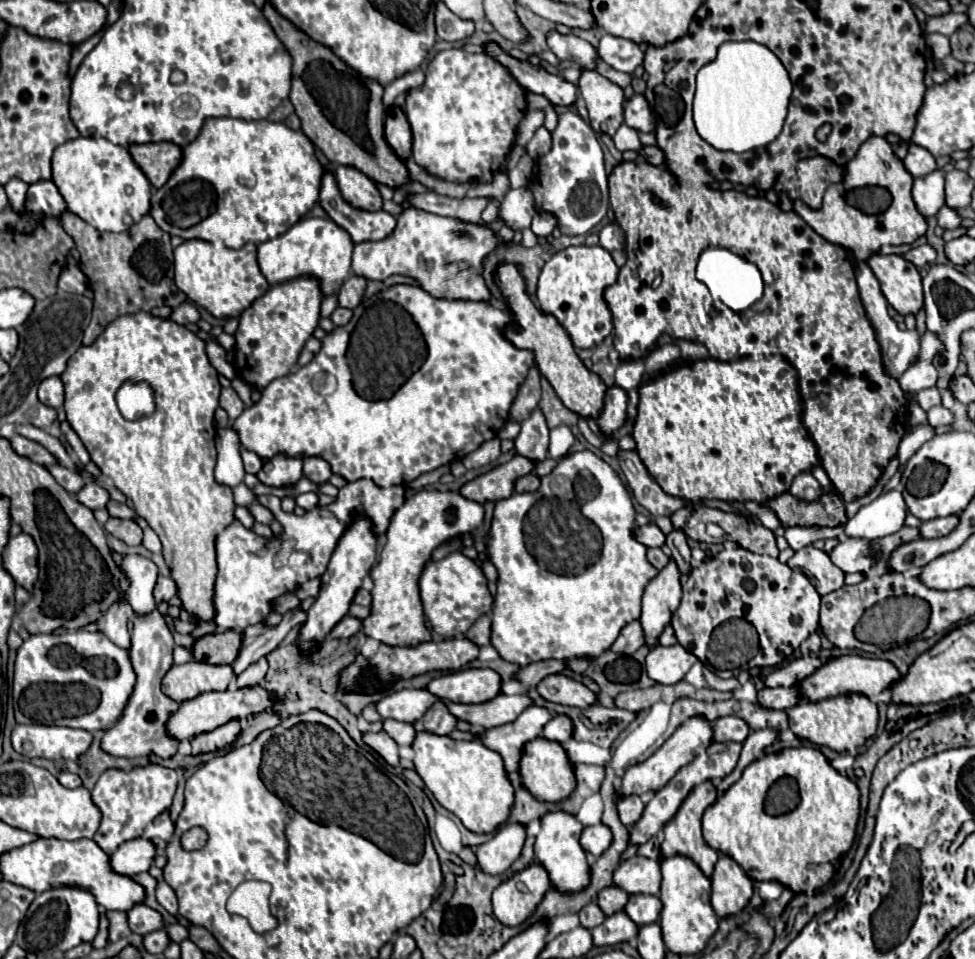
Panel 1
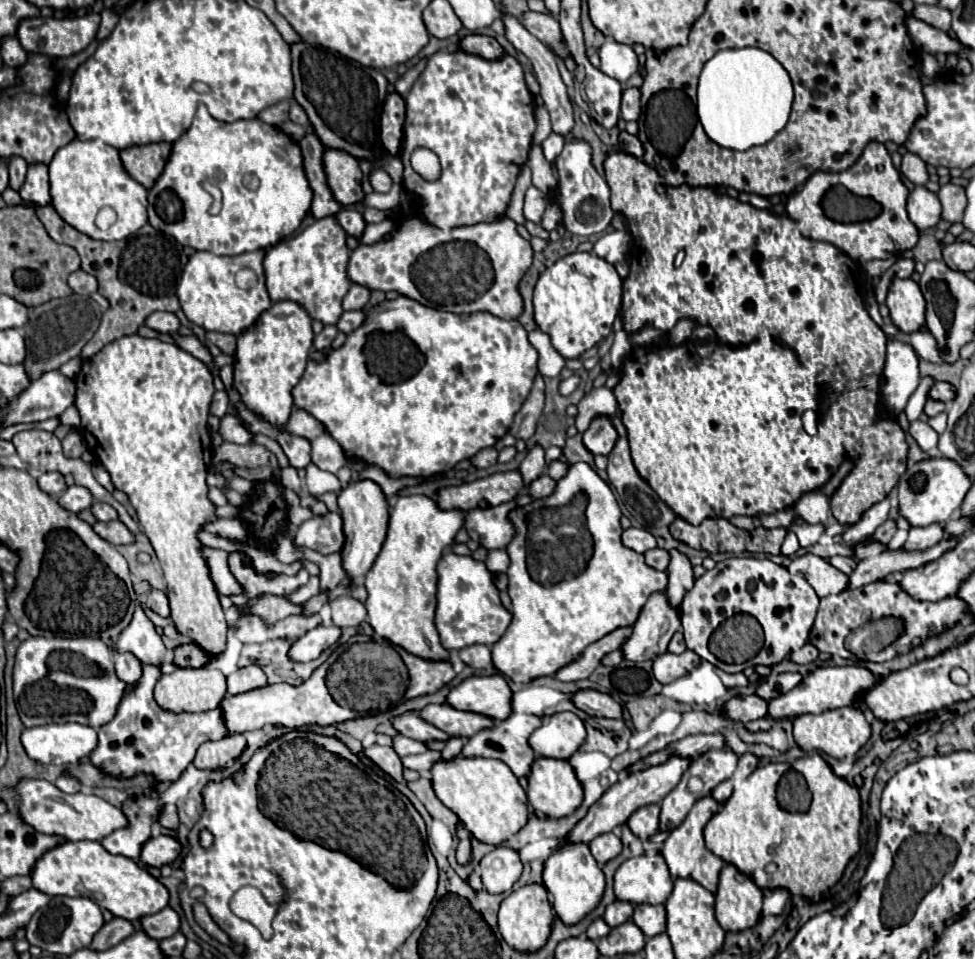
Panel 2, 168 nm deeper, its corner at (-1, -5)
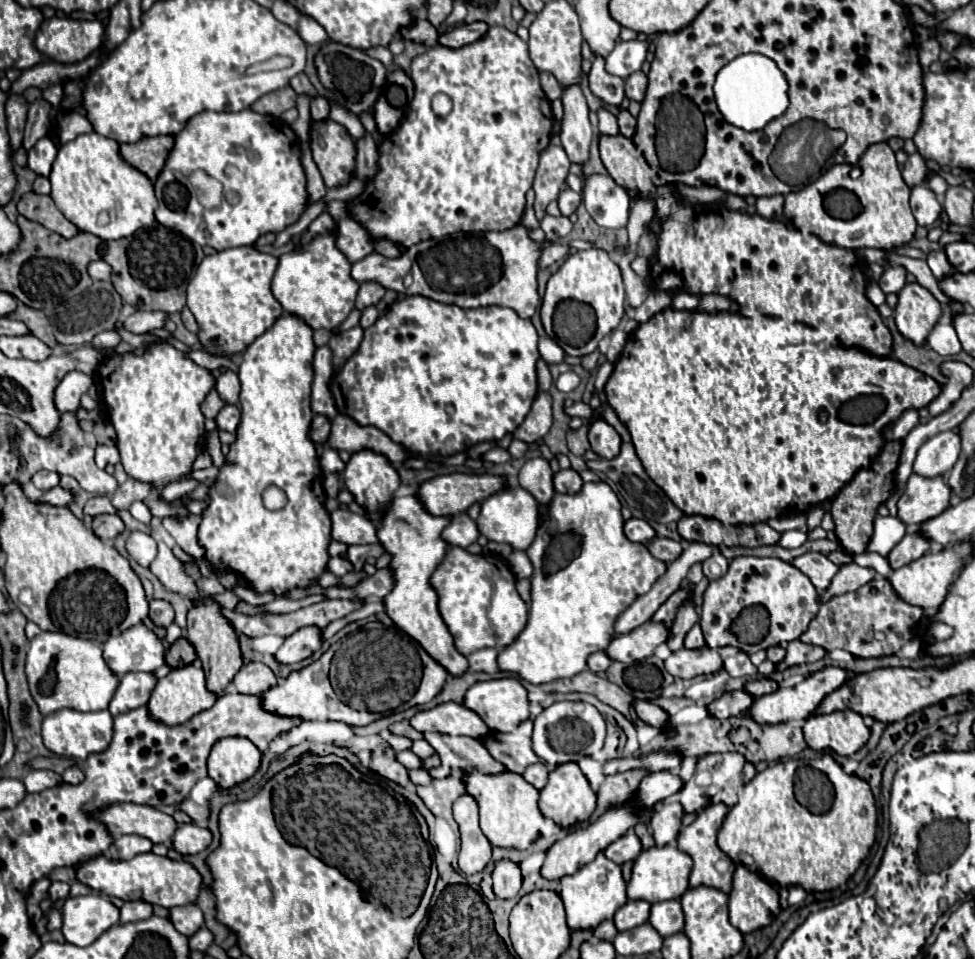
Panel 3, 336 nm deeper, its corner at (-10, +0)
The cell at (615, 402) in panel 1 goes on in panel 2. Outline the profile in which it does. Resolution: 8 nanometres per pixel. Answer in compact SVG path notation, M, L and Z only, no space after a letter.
M607 415L595 417L583 433L583 443L593 455L609 455L617 441L617 431Z

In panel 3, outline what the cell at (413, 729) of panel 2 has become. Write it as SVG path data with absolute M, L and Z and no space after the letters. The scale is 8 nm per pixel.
M428 732L424 738L432 744L436 754L440 756L442 766L450 768L450 772L478 772L478 774L504 774L506 766L490 756L490 752L482 746L480 740L468 736L446 736Z

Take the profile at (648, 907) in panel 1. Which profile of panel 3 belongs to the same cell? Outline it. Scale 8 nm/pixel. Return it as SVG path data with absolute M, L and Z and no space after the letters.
M666 900L666 902L652 904L650 924L664 938L670 934L682 932L684 930L684 914L682 914L680 902L678 900Z

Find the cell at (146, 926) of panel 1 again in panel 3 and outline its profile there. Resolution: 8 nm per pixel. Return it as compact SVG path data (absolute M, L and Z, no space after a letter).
M186 904L186 906L172 908L170 918L172 918L176 930L182 932L184 936L190 936L204 926L204 914L202 914L200 908L196 908L196 904Z

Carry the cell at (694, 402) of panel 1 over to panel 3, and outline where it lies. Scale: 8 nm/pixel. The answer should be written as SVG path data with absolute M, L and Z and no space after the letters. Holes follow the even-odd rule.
M664 308L664 310L660 310L660 312L656 312L656 314L654 314L654 316L652 316L652 318L650 318L650 320L648 320L648 322L642 322L642 324L640 324L640 326L638 326L638 328L636 328L636 330L634 330L634 332L632 332L632 334L630 334L630 336L628 336L628 342L626 342L626 346L624 346L624 350L622 350L622 354L620 354L620 358L618 358L618 360L616 360L616 364L614 364L614 370L612 370L612 374L610 374L610 378L608 378L608 382L606 382L606 386L604 386L604 394L606 394L606 402L608 402L608 404L610 404L610 406L612 406L612 408L614 408L614 412L616 412L616 414L618 414L618 418L620 418L620 420L622 420L622 424L624 424L624 426L626 426L626 428L628 428L628 430L630 430L630 434L632 434L632 444L634 444L634 448L636 448L636 454L638 454L638 458L640 458L640 460L642 460L642 466L644 466L644 470L646 470L646 474L648 474L648 476L650 476L650 478L652 478L652 480L654 480L654 484L658 484L658 486L660 486L660 488L662 488L662 490L664 490L664 492L666 492L666 494L668 494L668 498L670 498L670 500L672 500L672 502L674 502L674 504L676 504L676 506L678 506L678 508L680 508L680 510L682 510L682 512L684 512L684 514L700 514L700 516L708 516L708 518L716 518L716 520L720 520L720 522L722 522L722 524L746 524L746 526L752 526L752 524L758 524L758 522L766 522L766 520L770 520L770 518L784 518L784 516L796 516L796 514L804 514L804 512L808 512L808 506L810 506L810 508L812 508L812 506L818 506L818 504L824 504L824 502L830 502L830 500L832 500L832 498L834 498L834 494L838 494L838 490L840 490L840 488L842 488L842 486L844 486L844 484L846 484L846 482L850 482L850 478L854 478L854 474L856 474L856 472L858 472L858 470L862 470L862 468L868 468L868 466L870 466L870 464L872 464L872 460L874 460L874 458L876 458L876 456L878 456L878 454L880 454L880 448L882 448L882 446L884 446L884 438L882 438L882 430L884 430L884 428L886 428L886 426L890 426L890 424L894 424L894 422L896 422L896 420L898 420L898 418L900 418L900 414L902 414L902 412L904 412L904 410L910 410L910 408L914 408L914 410L918 410L918 408L924 408L924 406L928 406L928 404L930 404L930 402L932 402L932 400L934 400L934 398L936 398L936 396L938 396L938 394L940 394L940 384L938 384L938 382L936 382L936 380L932 380L932 378L930 378L930 376L926 376L926 374L922 374L922 372L918 372L918 370L914 370L914 368L910 368L910 366L906 366L906 364L902 364L902 362L900 362L900 360L896 360L896 358L870 358L870 354L862 354L862 350L846 350L846 346L838 346L838 338L834 338L834 336L828 336L828 338L822 338L822 334L820 334L820 332L818 332L818 330L814 330L814 328L810 328L810 326L806 326L806 324L802 324L802 322L792 322L792 320L784 320L784 318L772 318L772 316L752 316L752 318L750 318L750 316L744 316L744 314L740 314L740 312L700 312L700 310L692 310L692 312L690 312L690 310L674 310L674 308ZM856 396L862 396L862 410L864 410L864 408L868 408L868 420L866 420L866 424L846 424L846 422L848 422L848 418L850 418L850 416L856 416L856 418L858 418L858 414L854 414L854 412L852 412L852 406L850 406L850 402L848 402L848 400L852 400L852 398L856 398ZM820 410L826 410L826 412L828 412L828 420L826 420L826 422L822 422L822 420L820 420Z

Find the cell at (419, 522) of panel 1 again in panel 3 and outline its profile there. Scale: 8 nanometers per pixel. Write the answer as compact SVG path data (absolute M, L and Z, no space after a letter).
M394 496L390 510L378 520L378 538L386 552L394 556L390 562L390 568L394 570L394 590L384 598L388 616L398 628L412 636L448 672L448 676L462 676L468 672L468 660L454 648L452 634L438 612L438 596L428 582L446 554L442 530L448 522L450 518L428 514L416 496Z

